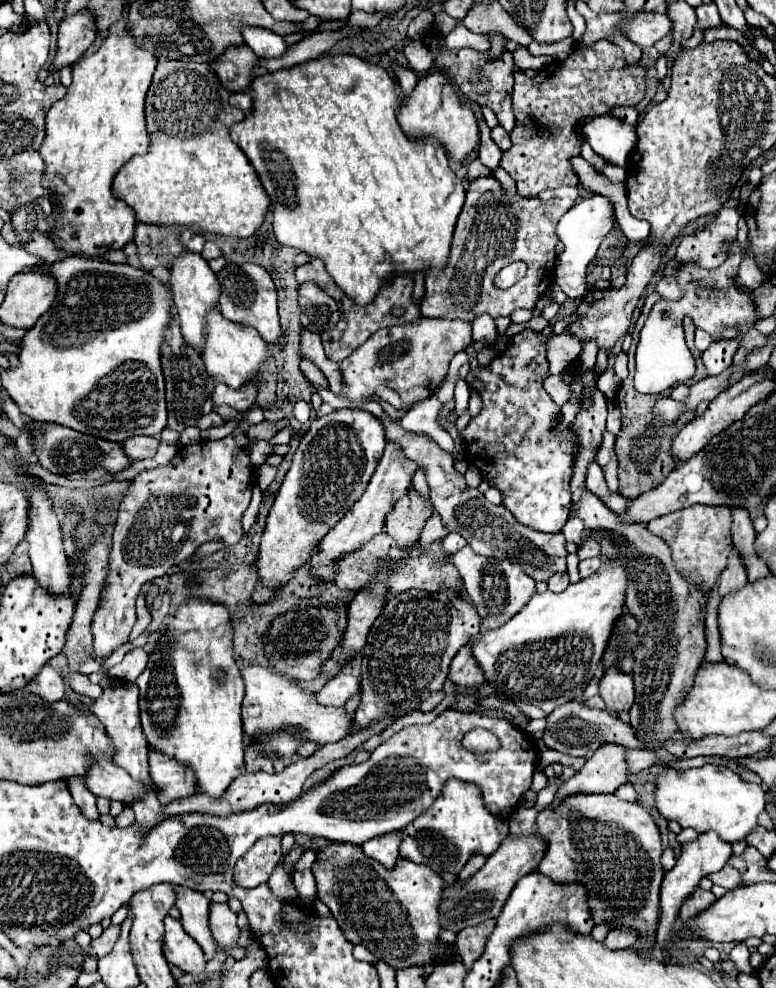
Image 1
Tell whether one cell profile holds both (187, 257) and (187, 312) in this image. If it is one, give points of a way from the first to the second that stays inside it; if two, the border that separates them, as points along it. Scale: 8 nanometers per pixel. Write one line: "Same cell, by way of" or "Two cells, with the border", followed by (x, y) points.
Same cell, by way of (190, 313)

